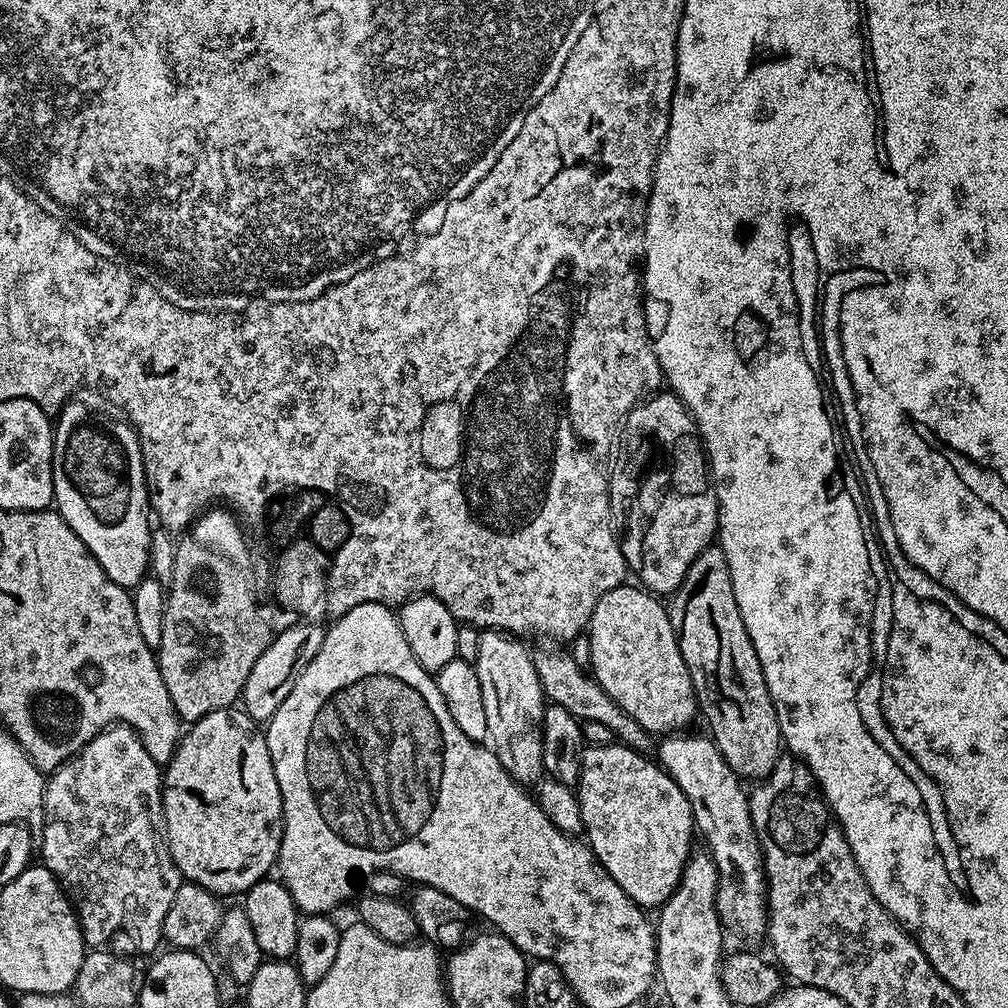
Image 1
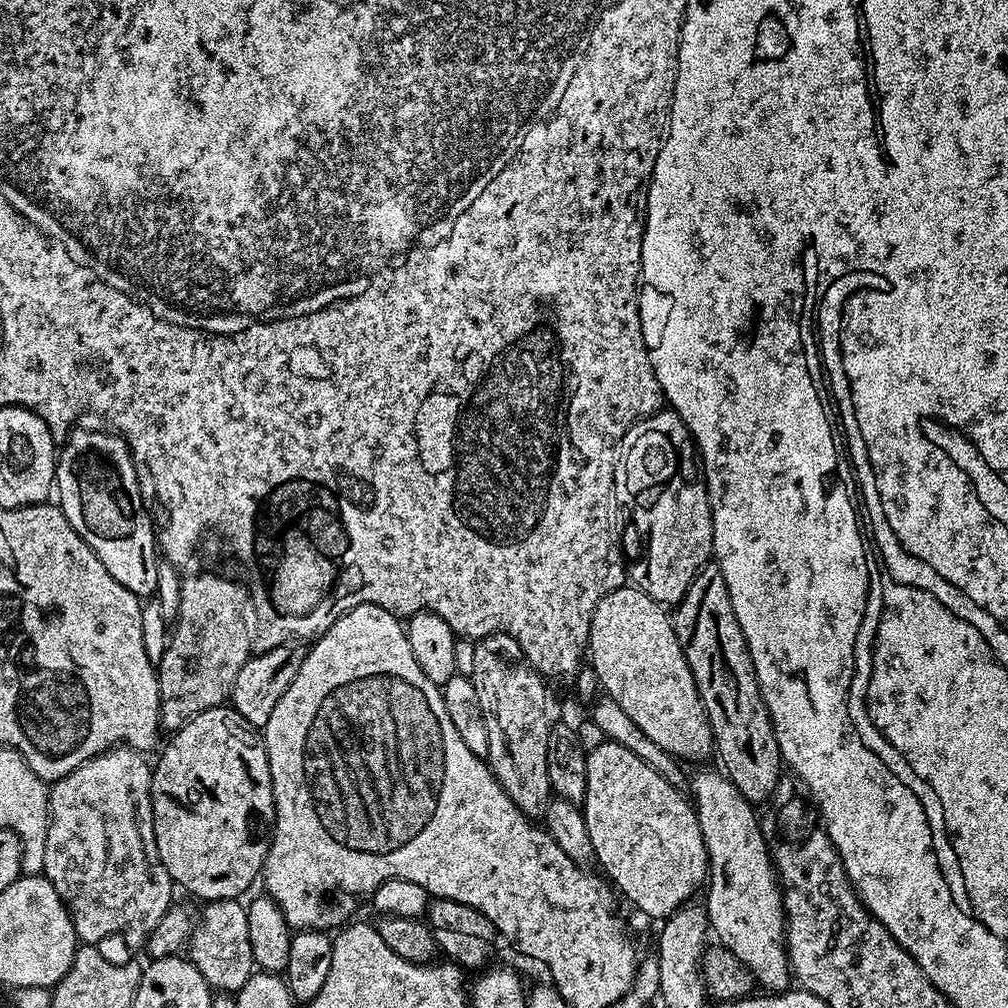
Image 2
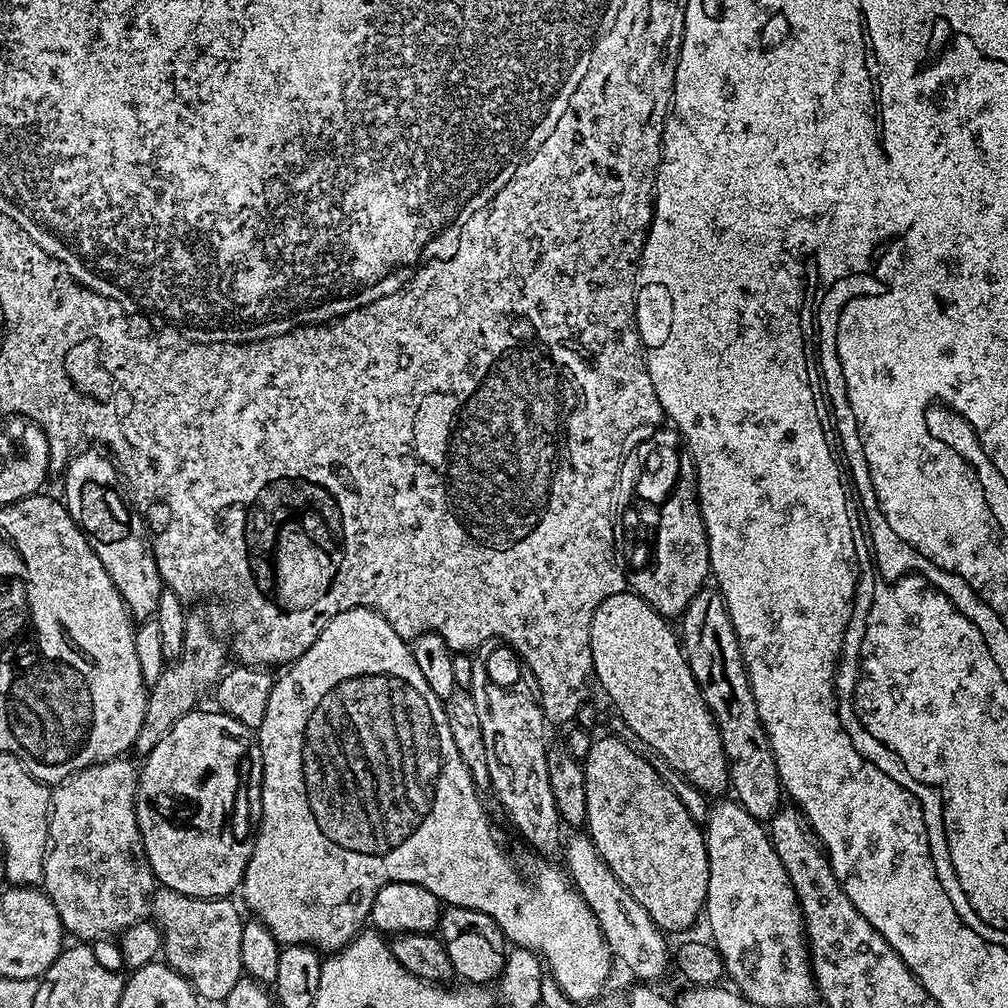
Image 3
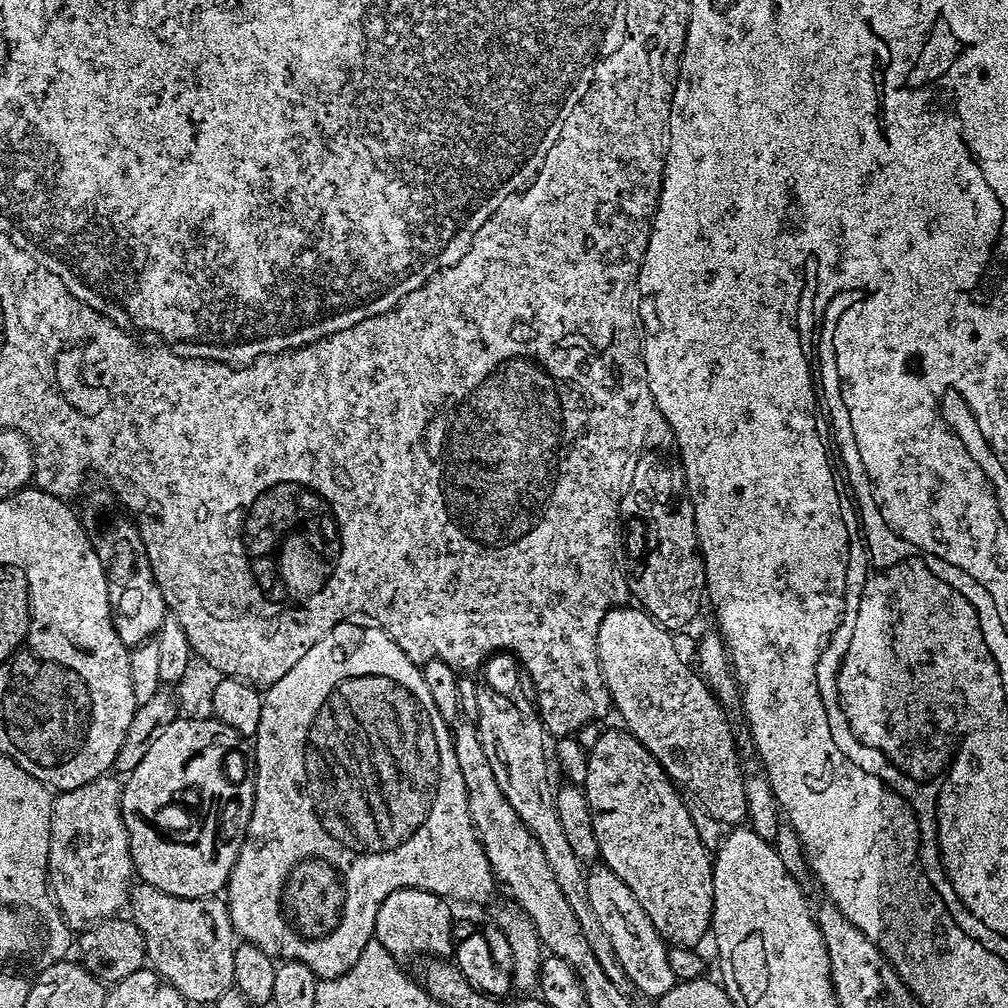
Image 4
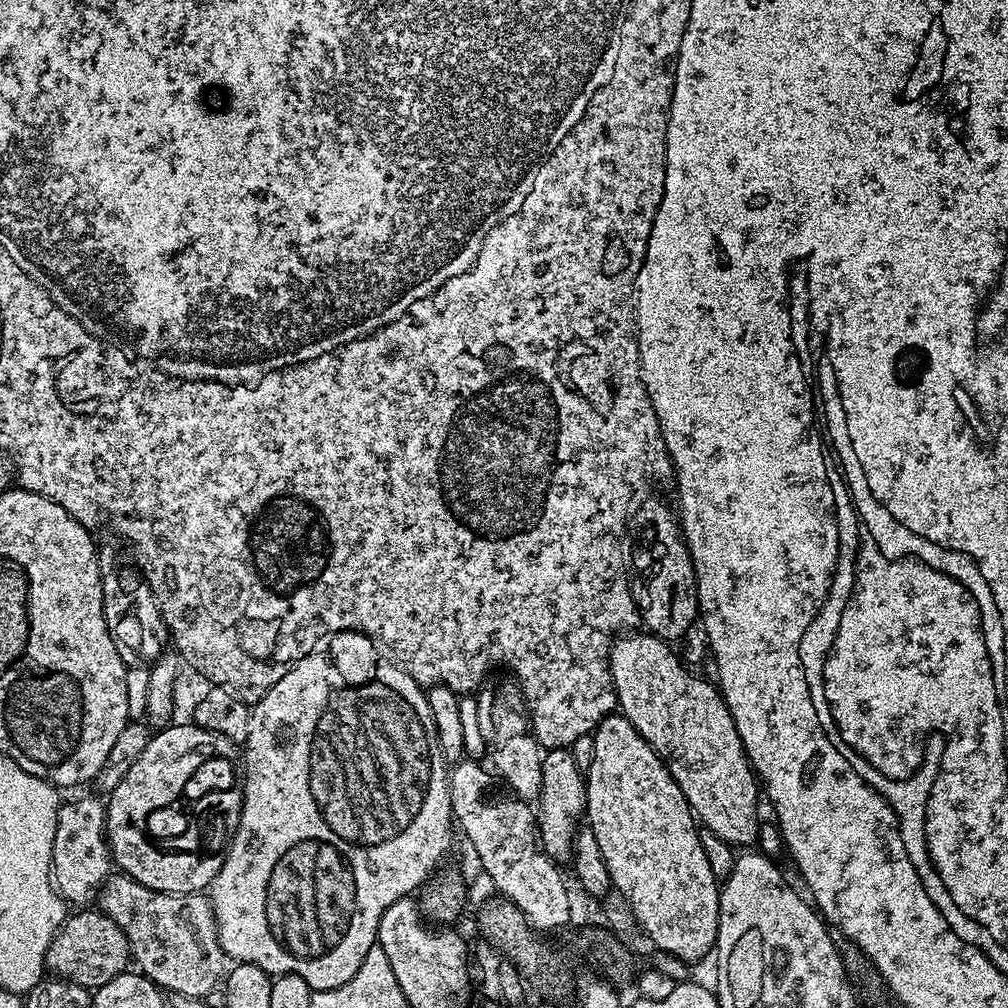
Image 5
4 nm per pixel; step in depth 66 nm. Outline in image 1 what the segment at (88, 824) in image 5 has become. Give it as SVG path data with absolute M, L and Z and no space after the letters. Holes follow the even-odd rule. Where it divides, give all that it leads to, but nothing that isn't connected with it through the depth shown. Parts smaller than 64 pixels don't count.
M113 724L99 732L78 755L47 777L44 837L38 840L38 856L44 859L41 860L43 867L51 870L76 909L84 943L89 949L103 949L107 940L119 932L125 932L140 952L155 953L161 947L163 920L182 883L180 871L174 866L167 843L162 842L158 831L164 814L161 791L161 765L150 758L139 734L126 724Z

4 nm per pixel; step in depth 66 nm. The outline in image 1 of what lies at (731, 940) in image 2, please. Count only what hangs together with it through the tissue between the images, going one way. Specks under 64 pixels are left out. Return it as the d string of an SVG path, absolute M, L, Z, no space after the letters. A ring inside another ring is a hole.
M668 734L659 741L658 763L667 772L672 781L686 794L692 811L692 823L695 831L704 835L707 851L718 870L720 884L716 888L716 911L720 913L720 919L725 925L733 924L741 928L748 936L765 935L768 926L768 901L766 899L766 881L764 878L764 857L760 854L760 843L756 837L756 831L750 818L750 806L748 805L749 793L744 792L741 777L722 758L718 746L711 735L684 736L688 734Z

